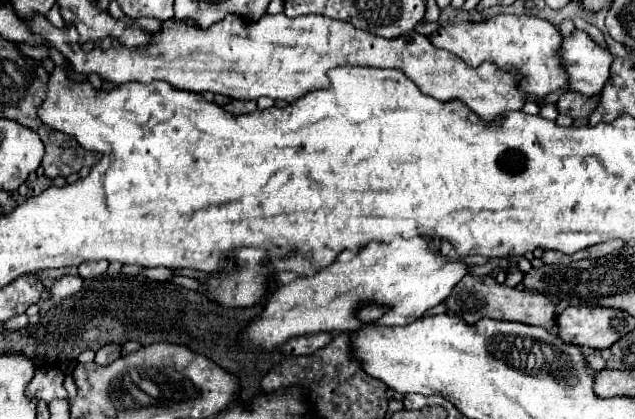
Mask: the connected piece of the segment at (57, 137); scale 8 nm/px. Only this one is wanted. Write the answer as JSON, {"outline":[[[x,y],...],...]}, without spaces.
{"outline":[[[39,125],[37,133],[45,143],[45,157],[41,165],[45,169],[45,175],[51,179],[73,173],[73,171],[81,171],[83,167],[93,167],[101,159],[101,153],[81,149],[75,137],[67,133],[55,131],[45,125]]]}

